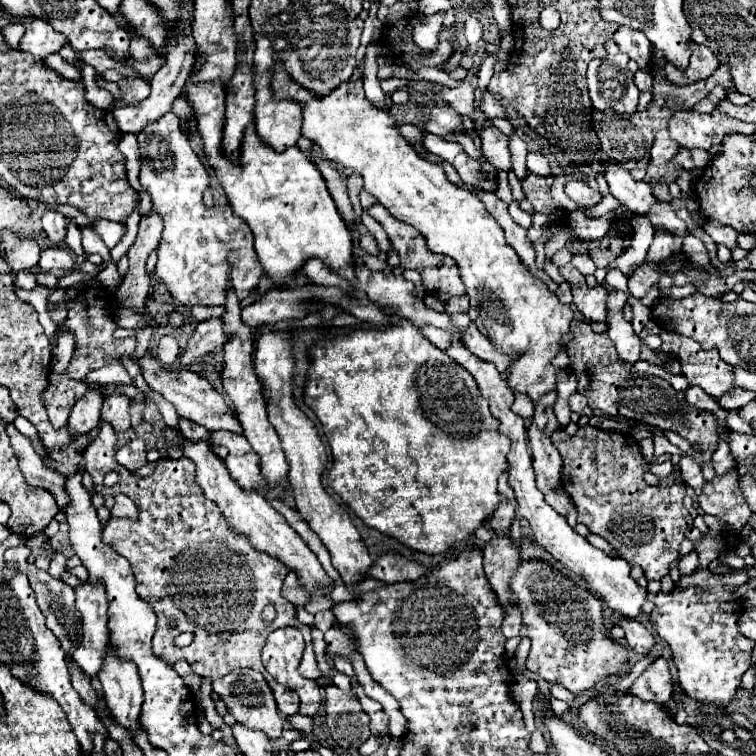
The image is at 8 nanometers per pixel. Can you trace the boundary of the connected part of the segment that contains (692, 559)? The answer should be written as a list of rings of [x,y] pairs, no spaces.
[[[690,552],[688,556],[684,556],[684,558],[680,560],[680,572],[682,572],[682,574],[690,574],[690,572],[694,572],[696,568],[698,568],[696,552]]]

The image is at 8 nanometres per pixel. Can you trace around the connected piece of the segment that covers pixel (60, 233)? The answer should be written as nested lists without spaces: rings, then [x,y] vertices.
[[[48,208],[42,214],[42,224],[44,224],[44,234],[50,242],[54,242],[56,246],[62,246],[66,240],[66,218],[56,212],[54,208]]]

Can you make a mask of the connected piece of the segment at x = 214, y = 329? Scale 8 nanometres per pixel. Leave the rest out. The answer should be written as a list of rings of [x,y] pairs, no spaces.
[[[220,318],[204,320],[196,326],[196,334],[190,338],[188,348],[180,354],[180,362],[184,366],[198,362],[208,352],[220,350],[226,340],[228,340],[228,334],[224,332],[224,324],[222,324]]]

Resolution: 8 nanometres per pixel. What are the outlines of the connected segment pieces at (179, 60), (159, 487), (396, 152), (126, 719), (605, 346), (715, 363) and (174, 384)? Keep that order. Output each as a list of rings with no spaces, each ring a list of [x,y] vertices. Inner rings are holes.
[[[182,20],[182,22],[180,22],[180,44],[176,44],[176,48],[170,48],[170,50],[168,50],[164,68],[160,68],[160,70],[156,72],[156,76],[152,78],[152,82],[150,82],[150,86],[152,86],[150,96],[148,96],[146,100],[142,100],[140,104],[126,104],[126,106],[120,106],[120,108],[114,108],[114,110],[112,110],[120,132],[128,132],[128,134],[138,136],[148,124],[160,120],[164,114],[168,114],[168,112],[172,110],[172,102],[184,92],[184,84],[186,84],[186,80],[188,80],[188,74],[192,72],[192,64],[194,64],[192,50],[194,50],[192,26],[190,26],[188,20]]]
[[[100,424],[96,440],[84,450],[86,472],[92,476],[98,494],[126,494],[138,506],[136,520],[112,518],[104,530],[102,542],[130,562],[138,596],[146,600],[158,616],[158,628],[152,640],[154,654],[170,664],[184,658],[198,676],[212,680],[236,668],[258,670],[272,688],[278,712],[286,718],[294,716],[300,706],[298,694],[276,684],[260,658],[270,632],[280,626],[300,626],[296,606],[280,594],[288,568],[274,556],[258,552],[248,538],[228,526],[218,506],[204,498],[204,492],[196,484],[196,464],[190,458],[172,460],[160,456],[154,474],[132,476],[114,460],[114,446],[116,434],[112,426]],[[112,470],[122,476],[114,486],[104,486],[104,476]],[[268,604],[274,604],[278,610],[272,624],[260,618]],[[172,622],[176,622],[176,630],[170,630]],[[180,632],[196,634],[190,648],[174,646],[174,638]]]
[[[364,60],[359,67],[359,80],[340,84],[340,88],[326,98],[316,98],[294,84],[284,72],[284,66],[276,62],[272,90],[276,98],[302,102],[302,134],[322,148],[326,160],[360,172],[364,188],[384,204],[396,220],[414,226],[426,238],[428,250],[456,260],[470,306],[480,306],[480,322],[490,342],[502,352],[522,354],[520,360],[508,368],[508,386],[528,394],[532,402],[536,402],[544,392],[556,386],[558,368],[550,366],[550,360],[562,350],[560,338],[570,332],[570,306],[562,304],[540,278],[534,278],[524,264],[520,264],[520,258],[506,244],[502,228],[488,214],[484,202],[470,190],[452,184],[442,166],[420,158],[400,136],[396,118],[366,100],[362,79]]]
[[[110,646],[98,678],[104,686],[104,700],[112,712],[114,722],[122,726],[130,736],[134,736],[144,702],[144,692],[140,688],[136,666],[132,662],[120,660]]]
[[[572,322],[572,342],[566,346],[572,358],[572,372],[578,378],[578,392],[588,398],[592,410],[600,410],[606,416],[624,416],[636,422],[656,426],[660,430],[672,430],[684,436],[690,444],[700,444],[704,450],[718,448],[718,428],[716,418],[710,412],[700,412],[692,408],[684,392],[676,392],[664,378],[634,378],[630,374],[630,364],[624,364],[608,334],[596,336],[590,322]]]
[[[662,330],[660,338],[662,346],[658,352],[676,356],[690,386],[700,386],[714,400],[734,388],[734,370],[716,350],[704,350],[692,338],[668,330]]]
[[[146,354],[144,358],[140,358],[138,364],[140,364],[142,372],[144,372],[144,380],[148,382],[148,386],[150,386],[154,392],[162,394],[162,396],[178,410],[178,414],[180,414],[182,418],[192,420],[192,422],[196,422],[196,424],[204,426],[206,430],[212,430],[212,432],[216,432],[216,430],[228,430],[228,432],[242,434],[240,422],[238,422],[236,416],[232,414],[228,402],[210,386],[210,382],[208,382],[206,378],[198,376],[198,374],[192,372],[192,370],[184,370],[184,372],[176,372],[176,374],[170,372],[170,370],[164,370],[164,368],[160,366],[160,362],[158,362],[154,356],[150,356],[150,354]]]

